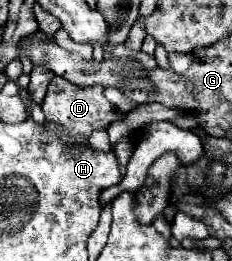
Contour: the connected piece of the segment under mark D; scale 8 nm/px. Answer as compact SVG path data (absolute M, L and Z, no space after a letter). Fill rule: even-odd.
M56 76L50 86L48 86L48 94L42 102L42 110L46 114L46 120L58 122L64 128L68 128L70 136L74 140L84 140L90 136L90 128L106 128L110 122L116 120L116 108L106 100L104 96L104 86L86 86L80 88L68 80L62 80L60 76Z

